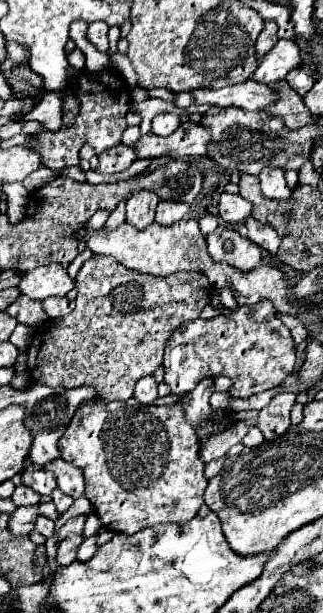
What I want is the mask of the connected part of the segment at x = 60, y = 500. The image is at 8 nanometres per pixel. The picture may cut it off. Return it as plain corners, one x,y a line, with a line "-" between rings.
54,489
54,493
52,493
52,501
54,501
54,505
56,505
58,513
68,511
68,507
74,503
74,499
72,499
72,497
68,497
66,493
62,493
60,489

